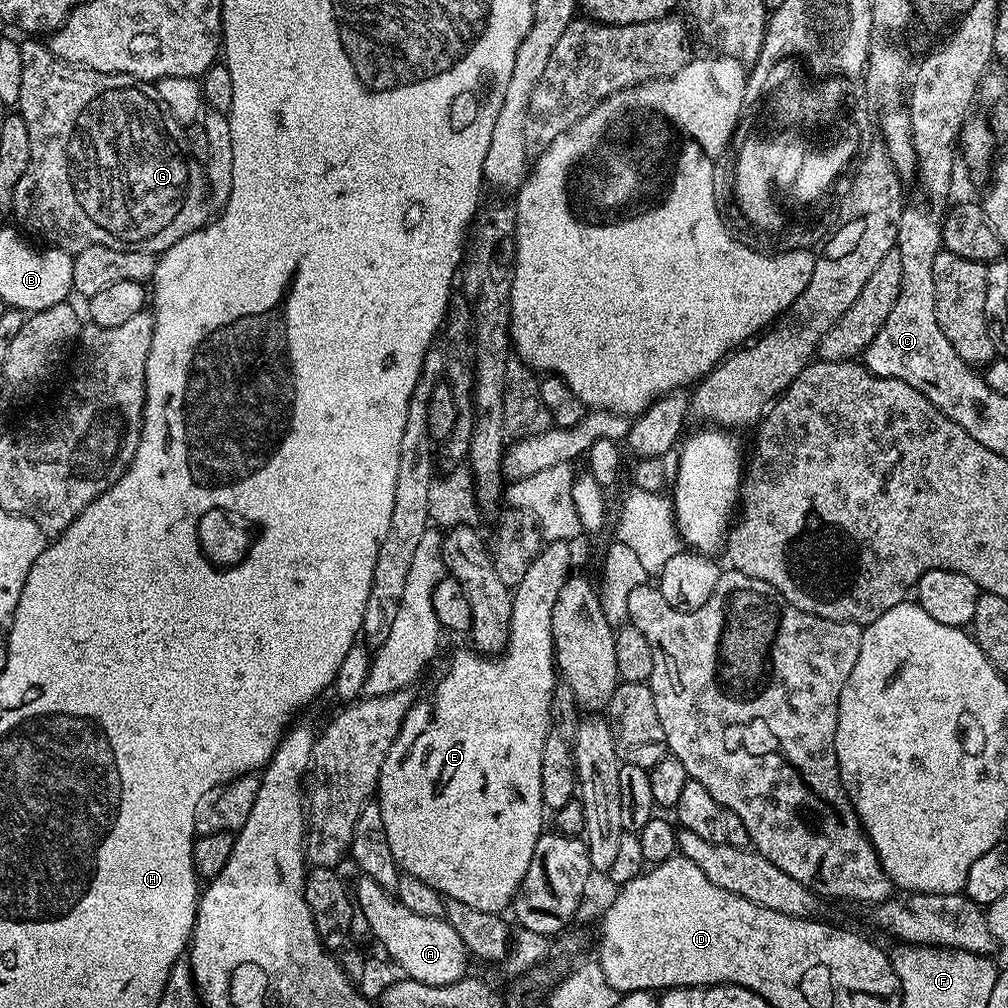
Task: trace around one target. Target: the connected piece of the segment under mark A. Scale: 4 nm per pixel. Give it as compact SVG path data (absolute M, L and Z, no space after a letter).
M361 875L360 881L354 884L354 902L358 907L359 915L363 916L368 924L368 932L378 943L384 947L384 952L401 968L403 975L410 980L417 980L426 986L450 986L458 982L469 971L469 953L464 947L462 938L458 938L454 926L441 918L422 918L422 914L414 914L414 910L406 910L402 902L397 900L395 895L389 894L378 882L374 882L369 876Z

